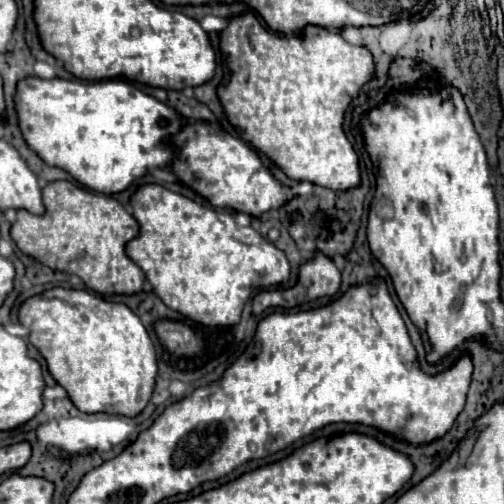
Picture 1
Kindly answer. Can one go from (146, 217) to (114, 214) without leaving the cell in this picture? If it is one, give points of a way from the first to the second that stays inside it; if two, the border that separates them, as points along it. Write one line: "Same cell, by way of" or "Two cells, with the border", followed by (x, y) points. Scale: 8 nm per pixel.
Two cells, with the border (129, 210), (138, 223), (139, 234), (126, 244), (125, 251), (144, 272), (146, 284)

